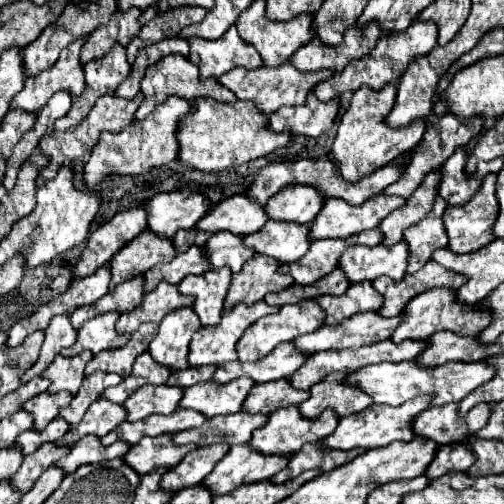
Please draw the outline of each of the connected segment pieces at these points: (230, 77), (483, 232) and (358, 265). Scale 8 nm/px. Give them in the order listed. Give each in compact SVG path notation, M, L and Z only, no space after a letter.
M290 62L278 66L278 68L256 68L256 70L244 70L244 68L234 68L228 74L220 76L218 82L228 86L236 98L240 100L250 100L256 104L256 108L260 108L260 112L264 114L274 114L276 110L280 110L282 106L298 106L306 100L306 94L322 80L332 78L334 72L330 70L320 70L320 72L298 72L296 68L292 68Z
M488 174L484 178L480 190L464 206L452 206L452 208L444 210L444 228L448 232L448 250L452 250L456 254L466 254L466 252L474 252L494 240L492 222L496 220L496 214L498 214L494 186L496 186L496 174Z
M404 242L392 246L350 246L338 260L338 268L344 270L350 284L376 280L380 276L390 276L392 280L402 280L406 272L408 248Z

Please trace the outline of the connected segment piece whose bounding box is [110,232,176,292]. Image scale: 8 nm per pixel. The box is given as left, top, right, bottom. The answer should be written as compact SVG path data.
M150 232L138 234L130 244L126 244L112 260L110 260L110 292L120 280L130 280L142 276L158 262L166 264L176 256L176 250L168 238L160 238Z

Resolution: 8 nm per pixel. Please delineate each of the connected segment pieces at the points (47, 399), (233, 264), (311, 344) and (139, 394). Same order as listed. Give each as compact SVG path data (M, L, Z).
M58 392L58 394L38 394L36 398L30 398L24 402L24 410L28 410L34 416L34 430L42 432L50 420L54 420L60 412L60 408L68 406L72 400L72 394Z
M220 232L212 234L212 238L206 242L204 256L212 268L228 266L232 272L240 272L240 268L244 266L244 256L246 260L250 260L254 252L250 248L244 248L240 236Z
M376 312L356 314L346 318L336 326L320 326L316 332L300 336L294 340L294 346L304 354L314 354L322 350L340 350L340 348L358 348L364 344L388 340L396 326L400 324L400 316L382 318Z
M142 386L126 402L126 420L136 422L152 414L172 414L182 398L180 386Z

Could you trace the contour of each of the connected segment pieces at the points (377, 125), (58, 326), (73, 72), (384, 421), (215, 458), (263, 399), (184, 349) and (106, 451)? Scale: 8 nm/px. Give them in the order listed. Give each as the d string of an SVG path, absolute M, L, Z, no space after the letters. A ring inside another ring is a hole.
M360 86L354 96L352 102L348 106L348 110L344 112L340 124L338 124L338 132L332 144L332 162L336 166L336 172L346 180L356 184L360 178L376 172L378 168L386 166L388 162L392 162L394 158L398 158L404 152L410 152L422 138L424 134L424 126L426 120L418 120L412 122L412 126L394 130L388 128L384 124L384 118L388 116L388 112L394 106L394 98L396 98L396 86L384 86L382 90L372 90L368 86Z
M56 316L56 318L52 318L52 322L44 330L44 334L46 334L46 338L44 338L44 344L40 348L40 356L38 356L36 364L22 374L22 384L30 382L42 370L46 370L48 364L54 360L56 354L60 354L62 348L70 348L76 342L76 330L72 328L68 316Z
M84 40L72 42L72 46L64 48L58 62L44 70L44 74L38 74L36 78L26 78L22 92L18 92L10 102L10 110L26 110L30 114L38 114L60 90L68 90L70 94L74 94L74 98L78 98L86 86L84 70L78 62L82 44Z
M428 396L426 398L414 398L412 402L404 402L398 408L392 406L380 406L380 404L372 404L368 410L362 410L360 414L352 414L346 418L340 418L338 428L326 436L324 440L320 440L320 448L322 450L352 450L352 448L364 448L364 450L372 450L378 446L388 446L396 440L404 440L410 442L414 438L410 422L416 414L420 414L420 410L428 408Z
M228 444L204 446L188 452L178 466L170 468L162 476L160 488L164 492L178 492L184 488L198 486L212 472L212 468L226 456L226 452L228 452Z
M286 378L280 380L272 380L272 382L264 382L264 384L256 384L252 386L252 390L248 392L242 410L244 412L260 412L270 416L272 412L286 408L286 406L298 406L300 402L304 402L304 398L308 398L308 390L296 390L290 386L290 382Z
M178 308L168 314L148 346L154 362L168 368L188 368L188 344L198 328L200 320L190 308Z
M84 436L82 440L78 440L70 454L66 454L64 458L60 458L56 464L60 464L60 470L64 474L72 474L72 470L76 470L82 464L92 464L92 462L104 462L104 460L112 460L112 458L120 458L128 452L130 444L126 442L114 442L110 446L102 446L100 438L96 436Z

